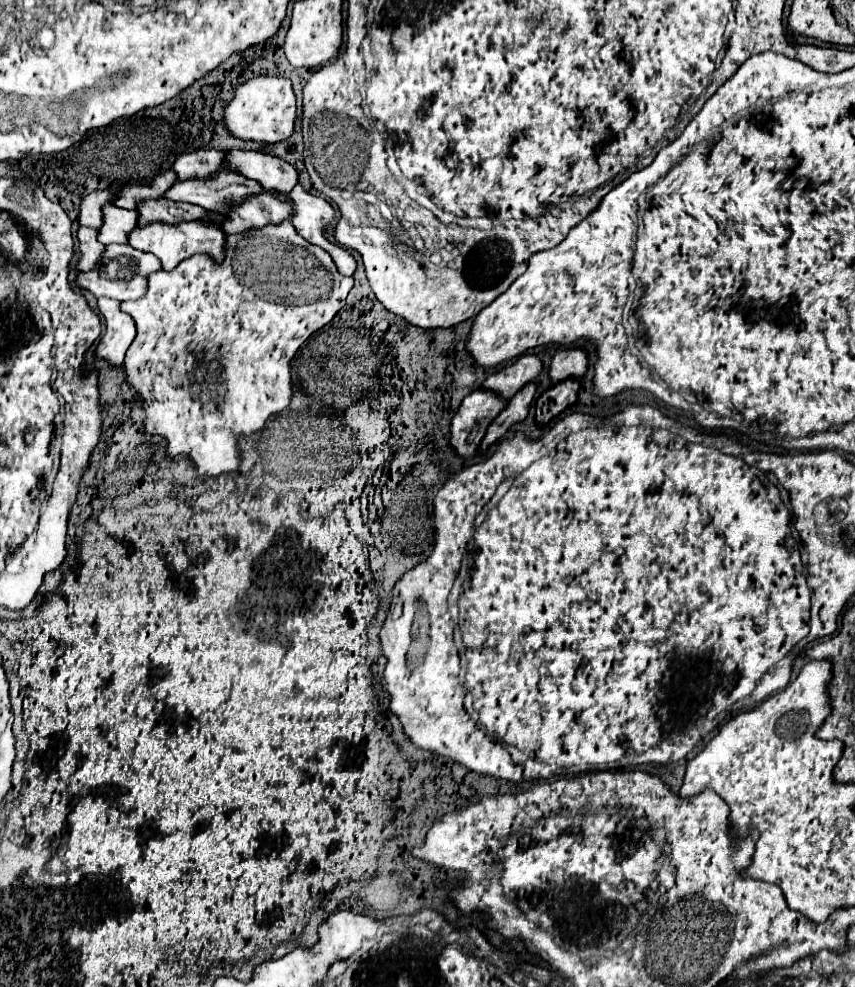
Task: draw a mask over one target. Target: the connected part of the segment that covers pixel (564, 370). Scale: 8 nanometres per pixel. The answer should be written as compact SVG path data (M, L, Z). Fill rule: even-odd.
M560 349L548 367L548 375L552 383L560 383L564 379L578 379L586 373L588 359L582 349Z

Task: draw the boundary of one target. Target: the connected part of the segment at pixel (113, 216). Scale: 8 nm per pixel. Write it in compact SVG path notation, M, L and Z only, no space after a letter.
M108 205L102 211L102 219L104 225L98 229L100 243L128 243L128 233L136 227L136 211L126 211Z

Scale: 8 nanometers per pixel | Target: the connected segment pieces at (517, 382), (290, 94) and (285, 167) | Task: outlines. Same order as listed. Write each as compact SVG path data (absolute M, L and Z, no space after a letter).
M522 355L512 365L500 369L498 373L492 373L484 379L480 389L488 389L502 399L514 397L526 383L534 381L538 373L542 371L542 361L536 355Z
M254 77L236 87L232 101L222 109L226 131L242 141L278 143L292 135L296 121L296 97L292 81L284 77Z
M226 151L224 169L260 183L266 191L274 189L284 195L298 183L298 173L290 163L256 151Z

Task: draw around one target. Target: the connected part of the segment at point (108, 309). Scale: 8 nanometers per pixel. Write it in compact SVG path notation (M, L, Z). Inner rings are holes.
M100 297L98 311L104 317L106 333L98 341L96 357L108 361L112 367L120 367L124 363L124 355L136 335L136 327L132 323L132 319L128 319L128 315L124 311L120 311L120 303L116 299Z

